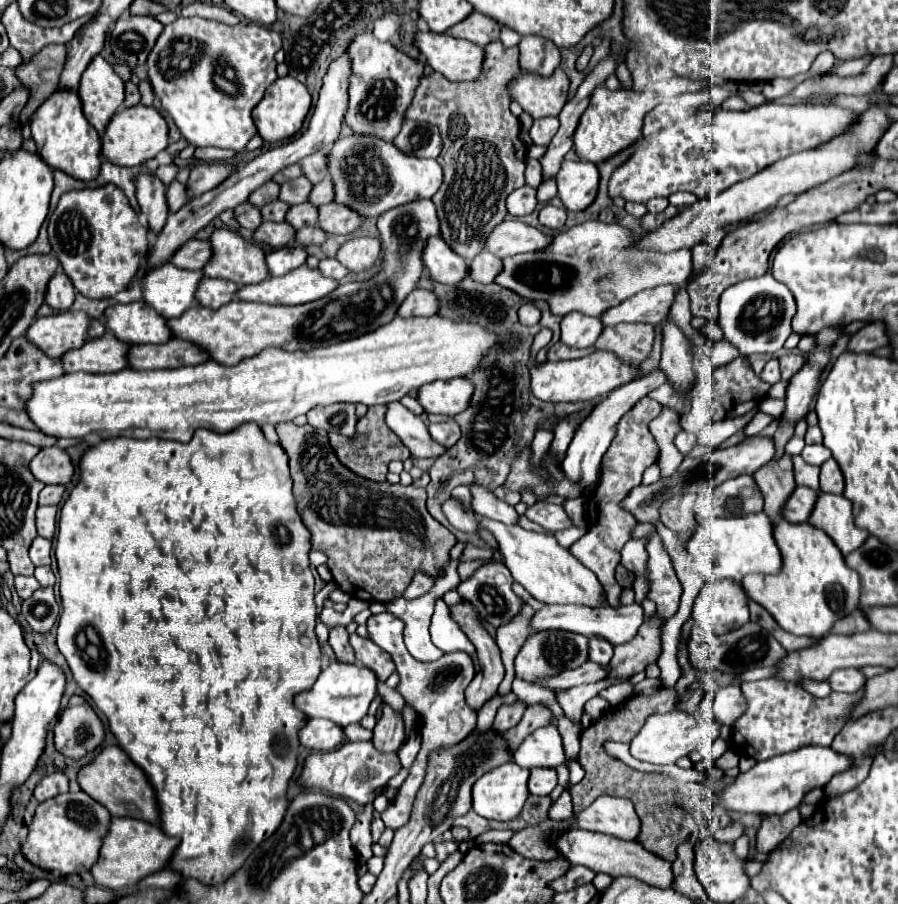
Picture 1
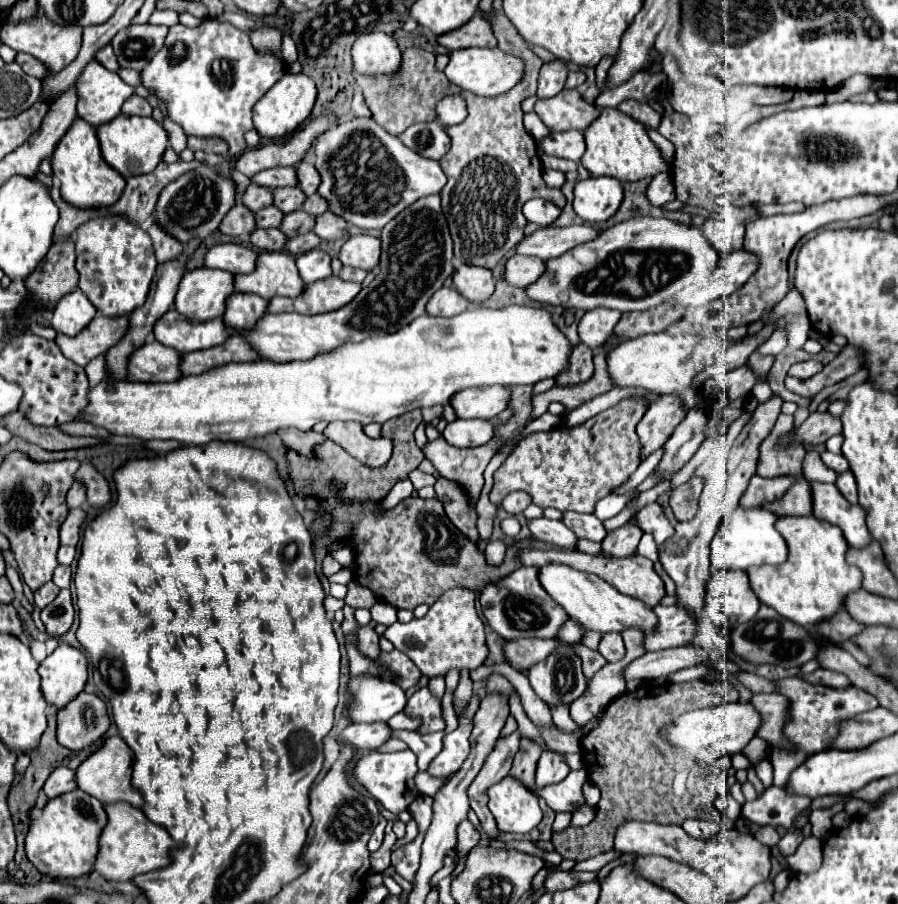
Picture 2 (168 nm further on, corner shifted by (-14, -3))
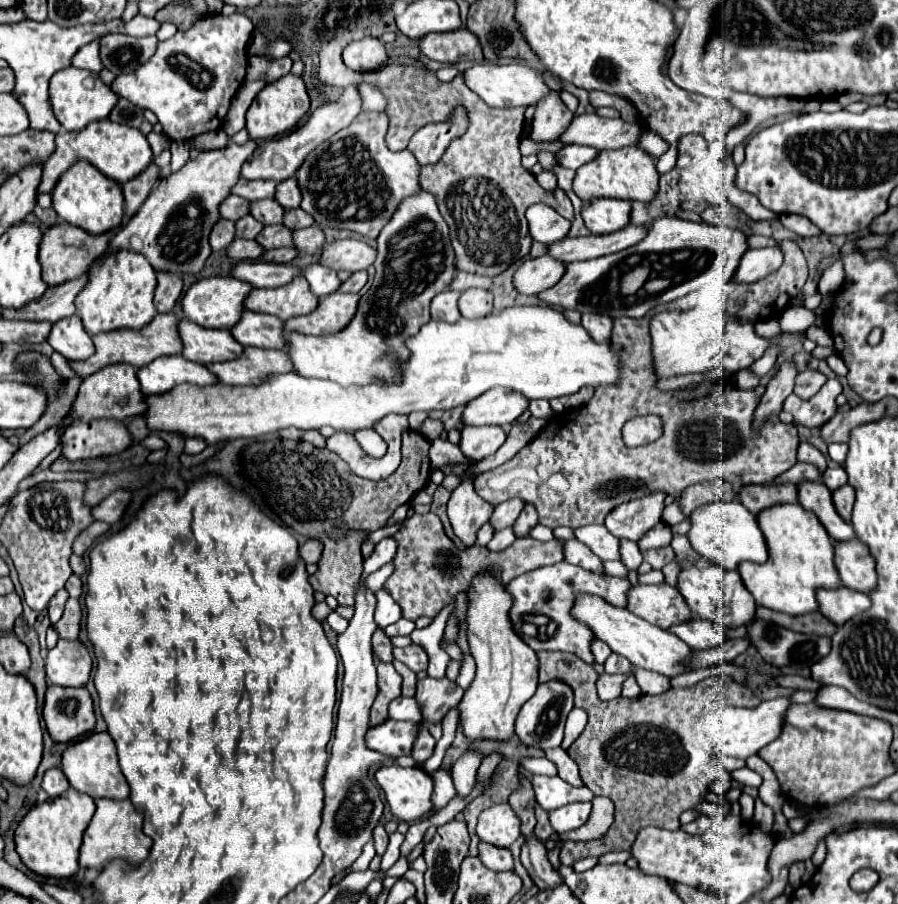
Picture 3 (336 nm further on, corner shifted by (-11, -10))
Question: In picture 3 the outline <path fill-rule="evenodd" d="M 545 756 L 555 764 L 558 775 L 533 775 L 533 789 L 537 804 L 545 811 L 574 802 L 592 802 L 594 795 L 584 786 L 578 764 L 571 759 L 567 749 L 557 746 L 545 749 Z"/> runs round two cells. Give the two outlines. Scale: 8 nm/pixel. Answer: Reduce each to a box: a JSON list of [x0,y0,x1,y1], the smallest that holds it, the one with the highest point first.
[[544,746,584,787],[532,775,594,811]]

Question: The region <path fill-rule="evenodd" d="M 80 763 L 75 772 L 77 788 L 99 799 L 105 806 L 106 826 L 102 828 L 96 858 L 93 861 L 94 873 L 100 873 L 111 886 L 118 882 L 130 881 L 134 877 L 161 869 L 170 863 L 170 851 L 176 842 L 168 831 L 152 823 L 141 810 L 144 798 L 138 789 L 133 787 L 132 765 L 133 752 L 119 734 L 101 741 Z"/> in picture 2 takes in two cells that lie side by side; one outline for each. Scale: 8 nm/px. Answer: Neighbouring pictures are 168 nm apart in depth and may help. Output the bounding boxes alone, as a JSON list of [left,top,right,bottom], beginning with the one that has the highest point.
[[75,734,144,808],[93,801,176,886]]

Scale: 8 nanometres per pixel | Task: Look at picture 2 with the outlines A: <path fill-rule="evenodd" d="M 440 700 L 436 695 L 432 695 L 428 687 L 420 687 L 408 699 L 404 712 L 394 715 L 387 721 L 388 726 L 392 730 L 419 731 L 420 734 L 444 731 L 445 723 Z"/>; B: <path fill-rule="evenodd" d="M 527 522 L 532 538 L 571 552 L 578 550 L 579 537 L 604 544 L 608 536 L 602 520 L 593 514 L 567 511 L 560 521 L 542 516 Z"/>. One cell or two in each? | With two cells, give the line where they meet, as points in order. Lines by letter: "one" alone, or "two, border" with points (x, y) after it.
A: two, border (403, 712), (415, 716), (420, 721), (418, 730)
B: two, border (560, 520), (569, 528), (578, 537)

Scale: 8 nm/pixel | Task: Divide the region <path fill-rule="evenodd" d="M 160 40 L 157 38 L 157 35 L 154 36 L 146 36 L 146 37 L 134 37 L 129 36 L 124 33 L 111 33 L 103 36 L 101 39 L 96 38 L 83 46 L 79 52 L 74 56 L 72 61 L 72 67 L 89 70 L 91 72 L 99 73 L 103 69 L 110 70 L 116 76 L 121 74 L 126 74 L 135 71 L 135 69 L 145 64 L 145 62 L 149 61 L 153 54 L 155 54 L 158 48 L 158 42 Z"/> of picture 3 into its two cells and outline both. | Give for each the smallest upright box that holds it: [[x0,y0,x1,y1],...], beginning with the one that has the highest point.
[[100,33,158,76],[72,38,105,73]]

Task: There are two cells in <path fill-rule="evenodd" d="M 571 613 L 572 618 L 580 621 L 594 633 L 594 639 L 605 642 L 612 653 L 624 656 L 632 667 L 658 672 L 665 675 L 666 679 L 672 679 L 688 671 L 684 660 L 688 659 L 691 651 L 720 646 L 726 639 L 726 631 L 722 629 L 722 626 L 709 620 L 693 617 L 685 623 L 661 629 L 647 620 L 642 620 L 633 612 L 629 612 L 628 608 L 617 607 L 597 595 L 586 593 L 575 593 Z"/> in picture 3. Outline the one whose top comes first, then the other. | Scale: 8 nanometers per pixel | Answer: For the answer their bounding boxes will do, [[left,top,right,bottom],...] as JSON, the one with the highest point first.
[[572,594,692,679],[666,617,726,651]]

